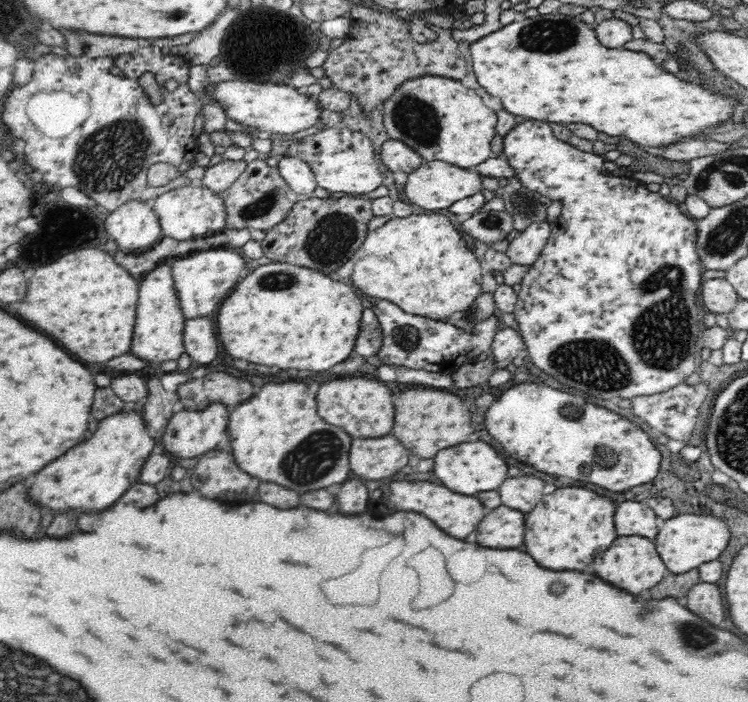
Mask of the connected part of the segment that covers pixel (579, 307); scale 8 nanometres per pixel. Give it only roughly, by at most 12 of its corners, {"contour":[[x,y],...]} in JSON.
{"contour":[[525,120],[561,202],[513,311],[532,364],[608,400],[698,367],[692,216]]}

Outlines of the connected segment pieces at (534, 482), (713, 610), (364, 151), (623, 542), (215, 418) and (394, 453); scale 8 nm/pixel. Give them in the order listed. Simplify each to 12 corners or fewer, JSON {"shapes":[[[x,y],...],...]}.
{"shapes":[[[508,478],[497,488],[504,506],[528,512],[542,500],[544,480]],[[699,582],[688,592],[688,608],[712,624],[726,618],[718,586]],[[342,126],[298,141],[317,186],[365,196],[382,184],[372,141]],[[620,536],[592,564],[630,594],[668,571],[644,536]],[[228,406],[175,412],[164,427],[176,459],[227,447]],[[394,438],[352,440],[350,468],[364,480],[388,478],[408,464]]]}

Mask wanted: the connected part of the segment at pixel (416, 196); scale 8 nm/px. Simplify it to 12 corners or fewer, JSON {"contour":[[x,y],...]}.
{"contour":[[430,159],[407,176],[428,212],[480,192],[477,171]]}

